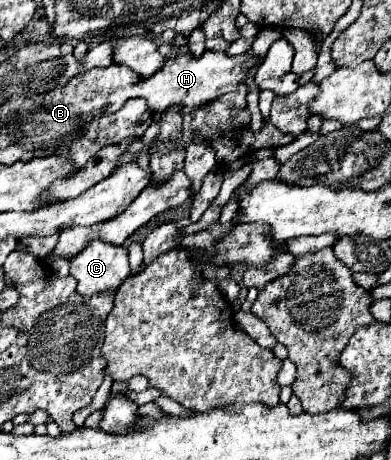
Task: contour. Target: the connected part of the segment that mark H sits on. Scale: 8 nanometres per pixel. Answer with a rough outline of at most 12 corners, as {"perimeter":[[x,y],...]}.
{"perimeter":[[182,53],[104,113],[142,97],[152,113],[220,99],[246,81],[254,55]]}

